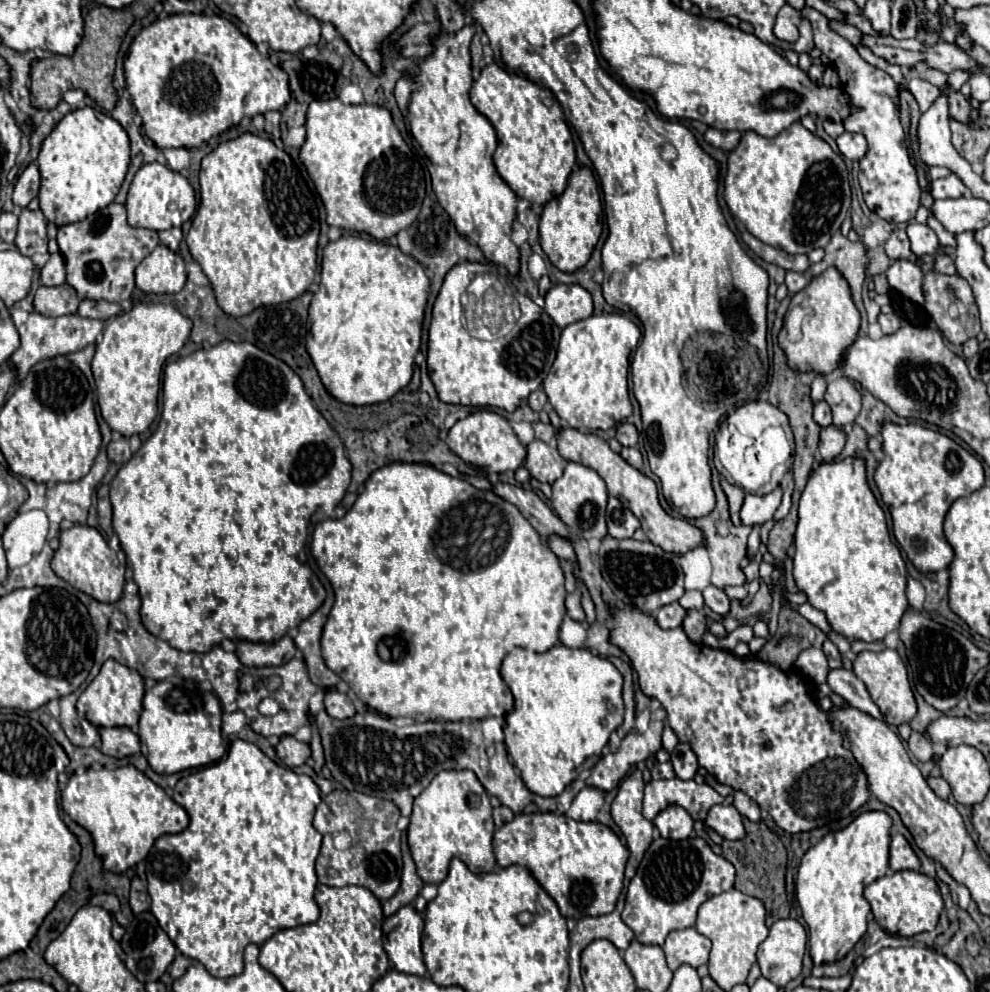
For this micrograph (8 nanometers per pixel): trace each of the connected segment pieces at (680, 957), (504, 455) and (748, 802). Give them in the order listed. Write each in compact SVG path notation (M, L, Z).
M686 927L680 931L670 931L662 949L666 953L666 961L672 971L676 971L684 963L700 967L708 961L710 939L700 935L694 927Z
M476 411L468 415L466 419L456 421L456 425L450 429L446 445L466 463L480 471L492 471L492 473L504 473L504 471L516 471L524 459L526 459L526 447L518 441L512 425L498 413L492 411Z
M736 791L734 793L734 807L746 815L750 821L760 821L760 807L742 791Z

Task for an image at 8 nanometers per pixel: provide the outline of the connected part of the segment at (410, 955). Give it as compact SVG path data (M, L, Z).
M404 905L394 915L384 919L382 943L394 969L406 971L410 975L426 973L420 949L422 927L424 919L414 909L414 905Z

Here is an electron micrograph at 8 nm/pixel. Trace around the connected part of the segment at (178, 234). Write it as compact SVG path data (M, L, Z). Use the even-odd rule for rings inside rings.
M171 228L169 230L164 230L158 232L160 233L160 244L166 245L166 247L170 247L172 251L178 251L180 242L183 239L183 232L181 228ZM164 241L164 244L162 243Z

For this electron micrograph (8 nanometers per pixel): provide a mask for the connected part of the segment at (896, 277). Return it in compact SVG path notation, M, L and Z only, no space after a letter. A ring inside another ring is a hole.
M898 259L892 267L888 267L886 279L892 289L900 291L914 303L922 303L922 269L912 261Z

